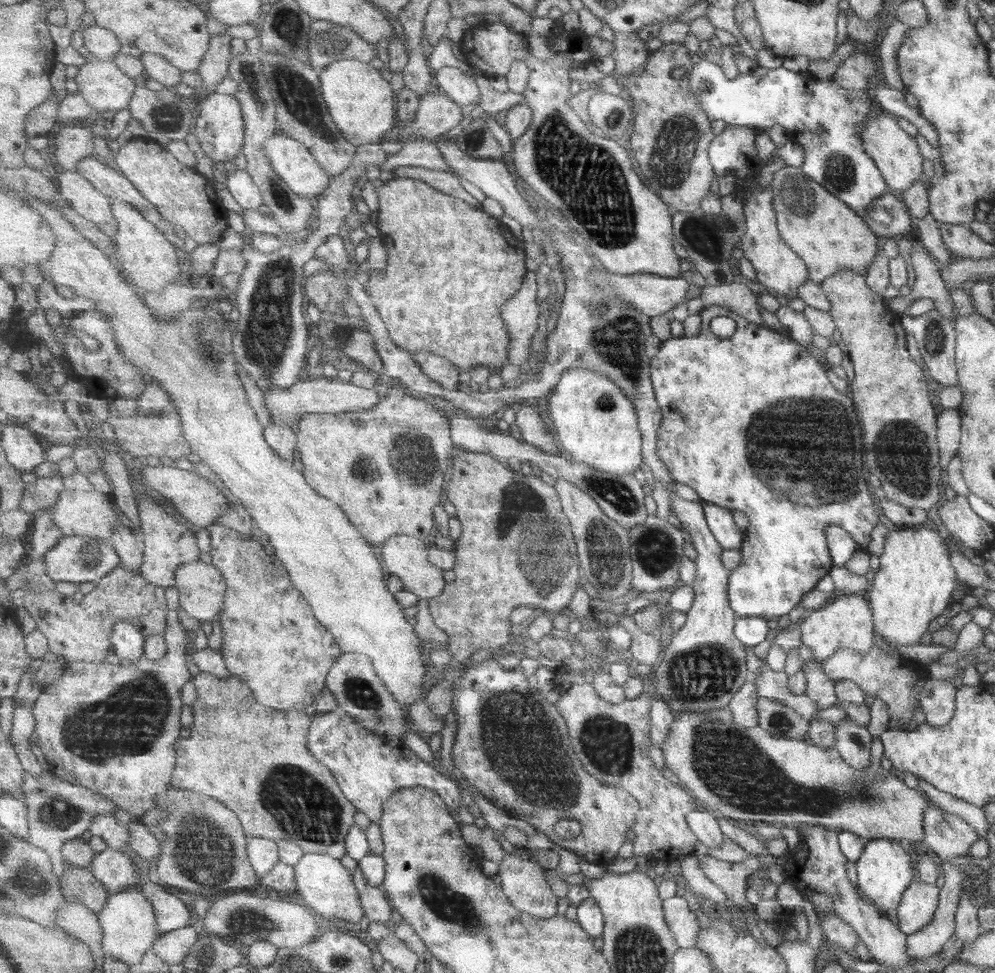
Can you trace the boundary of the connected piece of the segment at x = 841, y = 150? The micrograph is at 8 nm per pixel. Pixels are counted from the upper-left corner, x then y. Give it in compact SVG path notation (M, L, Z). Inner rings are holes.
M714 56L692 64L689 71L689 90L698 98L701 110L704 110L710 119L723 120L726 125L754 128L760 132L775 125L781 126L786 141L799 144L803 150L803 161L799 166L803 174L820 184L861 218L874 198L889 191L880 172L861 148L860 132L864 129L864 124L874 116L873 104L864 91L845 90L834 84L833 80L817 81L807 71L791 72L783 67L773 70L755 67L746 74L739 74L733 80L727 80ZM703 80L711 84L709 92L703 93L701 90Z

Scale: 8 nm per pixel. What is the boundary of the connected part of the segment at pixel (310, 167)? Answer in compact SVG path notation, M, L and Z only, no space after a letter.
M278 129L278 132L273 136L270 136L263 143L263 152L265 156L271 160L271 166L276 170L281 178L285 179L285 182L299 195L305 198L319 197L330 185L331 176L329 176L328 170L321 167L321 164L317 162L315 156L309 151L309 148L305 146L304 142L291 138L285 132Z

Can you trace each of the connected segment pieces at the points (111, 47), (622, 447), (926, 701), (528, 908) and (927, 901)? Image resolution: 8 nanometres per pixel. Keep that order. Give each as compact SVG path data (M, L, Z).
M94 25L82 29L83 46L90 52L93 59L113 61L121 50L120 40L112 30Z
M584 368L566 370L549 399L552 424L564 454L578 463L618 475L632 475L644 462L636 406L606 374Z
M927 679L918 694L918 706L924 722L929 726L942 727L953 716L956 689L945 680Z
M506 852L503 862L499 865L497 874L499 874L502 880L501 888L508 895L512 905L516 906L519 910L539 918L553 918L559 914L557 912L558 896L555 896L555 892L547 884L545 868L539 862L530 860L523 855Z
M911 881L901 893L896 908L896 926L904 935L917 932L931 920L938 903L938 892L934 884Z

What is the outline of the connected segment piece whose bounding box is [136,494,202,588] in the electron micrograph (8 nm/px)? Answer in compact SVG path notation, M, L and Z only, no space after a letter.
M136 494L136 500L144 539L143 567L139 574L157 586L175 586L177 569L183 564L197 562L201 558L202 552L197 546L194 528L186 522L181 522L180 518L167 514L148 494Z

